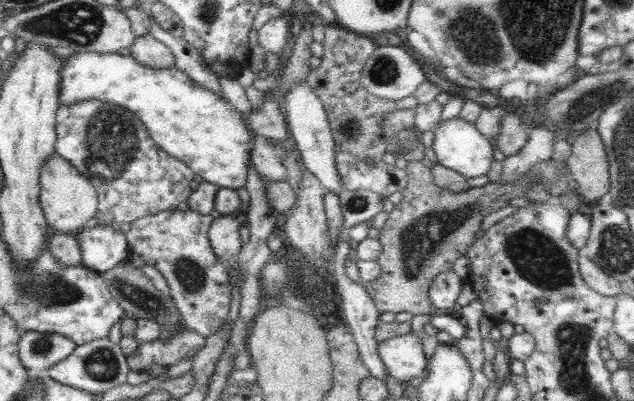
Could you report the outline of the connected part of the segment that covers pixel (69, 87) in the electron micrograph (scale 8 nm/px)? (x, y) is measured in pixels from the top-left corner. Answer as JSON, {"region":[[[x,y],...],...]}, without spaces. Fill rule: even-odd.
{"region":[[[82,51],[75,52],[68,58],[62,58],[62,61],[64,61],[61,81],[62,106],[99,99],[125,107],[146,123],[146,127],[150,127],[150,135],[164,151],[189,164],[204,180],[230,189],[246,188],[254,134],[248,125],[246,115],[236,110],[232,103],[211,89],[196,83],[176,66],[164,70],[150,68],[134,60],[134,57],[127,52],[101,54]]]}

